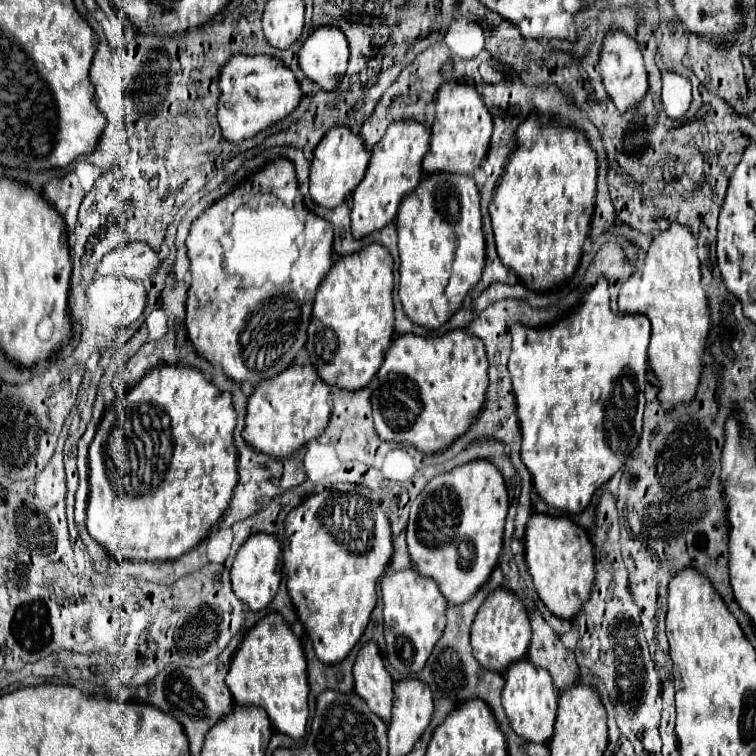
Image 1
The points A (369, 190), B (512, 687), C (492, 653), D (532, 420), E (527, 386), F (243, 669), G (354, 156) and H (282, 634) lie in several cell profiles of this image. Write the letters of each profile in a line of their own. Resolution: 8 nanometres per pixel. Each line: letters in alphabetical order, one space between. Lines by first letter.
A
B
C
D E
F H
G

